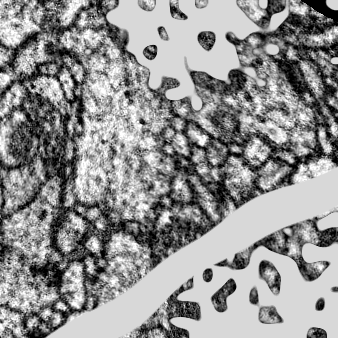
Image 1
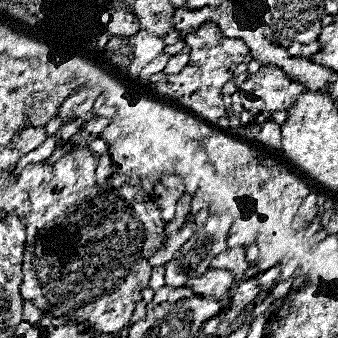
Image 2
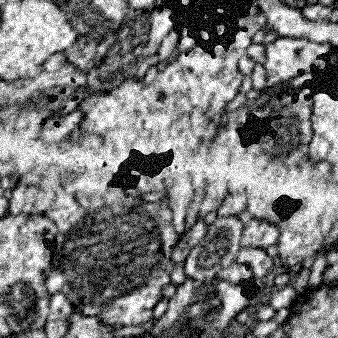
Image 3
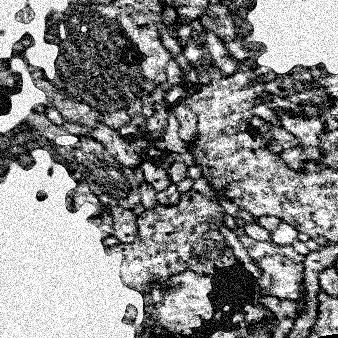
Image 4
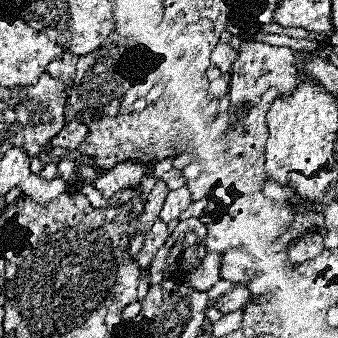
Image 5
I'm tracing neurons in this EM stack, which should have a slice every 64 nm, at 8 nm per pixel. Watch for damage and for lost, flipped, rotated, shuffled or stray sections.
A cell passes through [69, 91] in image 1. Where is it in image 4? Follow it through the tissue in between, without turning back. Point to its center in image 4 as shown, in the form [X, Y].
[286, 140]

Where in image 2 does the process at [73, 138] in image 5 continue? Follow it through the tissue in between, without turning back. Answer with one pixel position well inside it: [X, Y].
[81, 103]

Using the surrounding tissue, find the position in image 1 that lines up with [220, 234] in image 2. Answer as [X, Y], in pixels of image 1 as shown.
[245, 169]

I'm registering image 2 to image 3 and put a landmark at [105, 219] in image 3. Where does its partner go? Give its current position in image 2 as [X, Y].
[74, 217]

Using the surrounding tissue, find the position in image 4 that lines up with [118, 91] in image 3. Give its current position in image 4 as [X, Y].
[253, 96]

